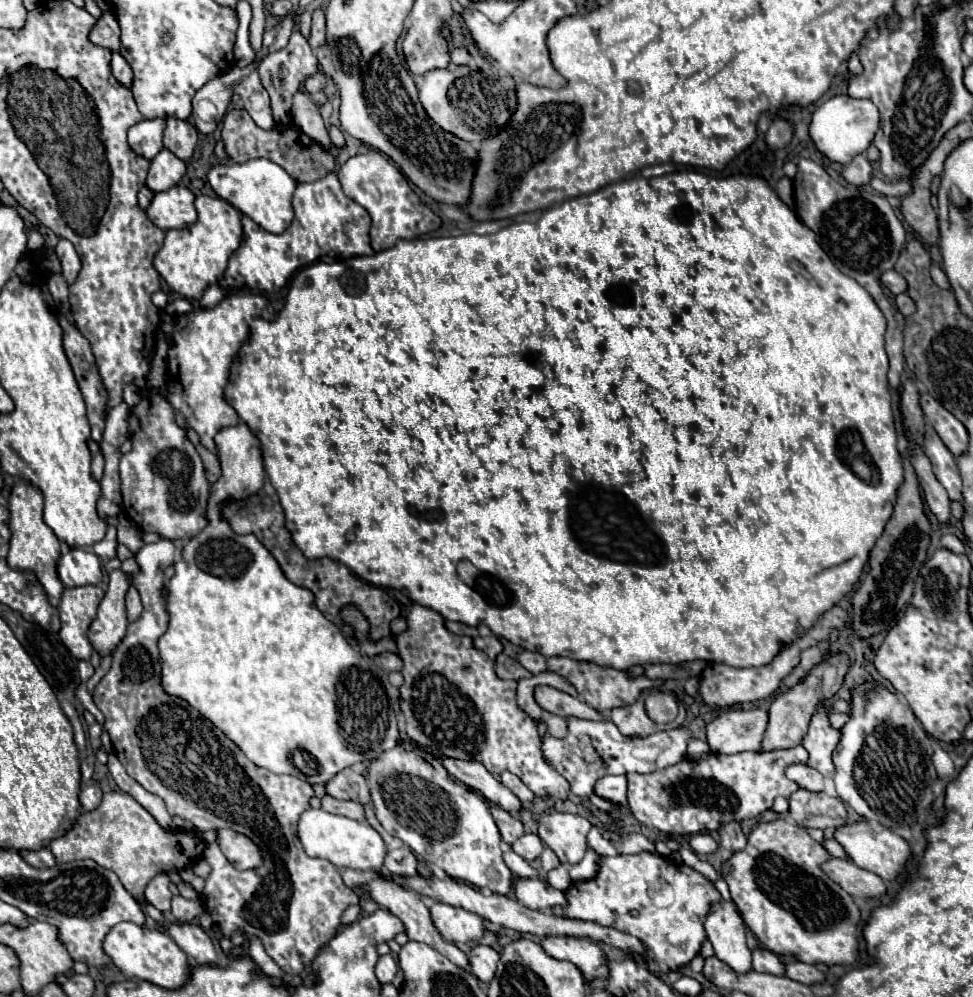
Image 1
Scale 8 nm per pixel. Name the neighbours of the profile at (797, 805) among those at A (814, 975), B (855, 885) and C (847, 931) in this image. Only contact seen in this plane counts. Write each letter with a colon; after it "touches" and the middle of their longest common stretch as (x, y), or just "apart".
A: apart
B: apart
C: touches (795, 823)

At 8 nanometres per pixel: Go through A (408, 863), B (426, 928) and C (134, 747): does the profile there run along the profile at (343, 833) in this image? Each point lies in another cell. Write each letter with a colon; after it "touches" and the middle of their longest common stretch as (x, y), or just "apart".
A: touches (384, 858)
B: touches (362, 870)
C: touches (305, 850)

